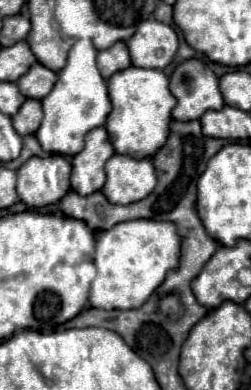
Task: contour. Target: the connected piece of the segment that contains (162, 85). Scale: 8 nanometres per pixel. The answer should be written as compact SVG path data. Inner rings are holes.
M130 66L120 70L108 80L108 94L112 112L106 120L106 130L118 154L130 154L134 158L150 158L168 138L170 112L174 108L174 96L168 90L168 76L162 70L146 70Z

